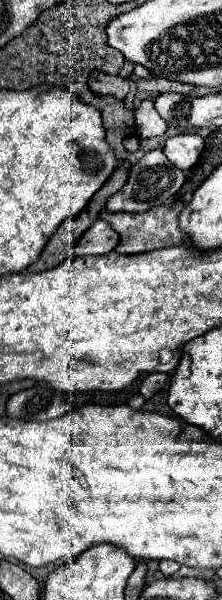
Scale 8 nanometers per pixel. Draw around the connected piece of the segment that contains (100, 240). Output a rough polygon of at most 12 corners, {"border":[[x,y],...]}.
{"border":[[97,219],[77,241],[75,255],[113,251],[119,235]]}

